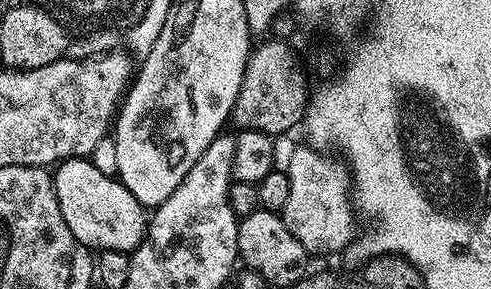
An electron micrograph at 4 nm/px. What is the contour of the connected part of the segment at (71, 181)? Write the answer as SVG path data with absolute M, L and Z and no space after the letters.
M71 157L57 164L53 172L56 201L60 201L60 213L64 213L64 221L68 221L68 229L72 229L75 244L82 244L98 251L125 251L132 253L146 236L147 212L141 203L132 197L132 193L113 174L105 175L96 164L90 163L86 157Z

